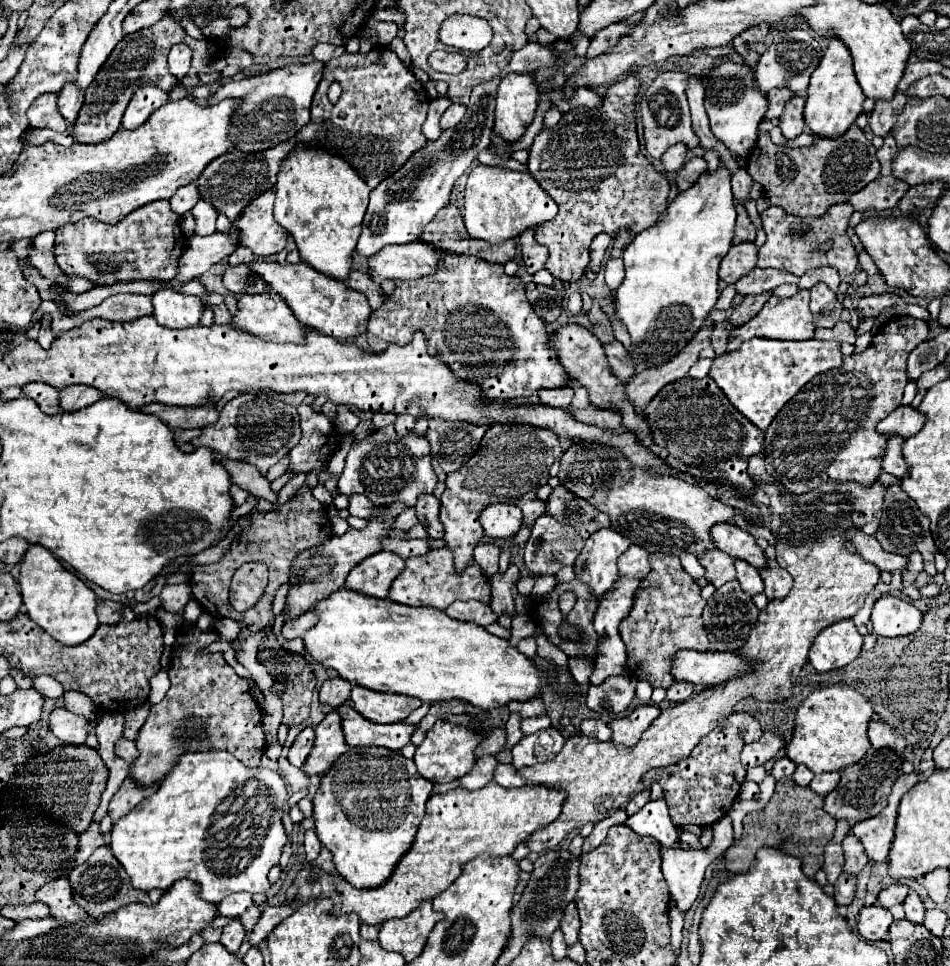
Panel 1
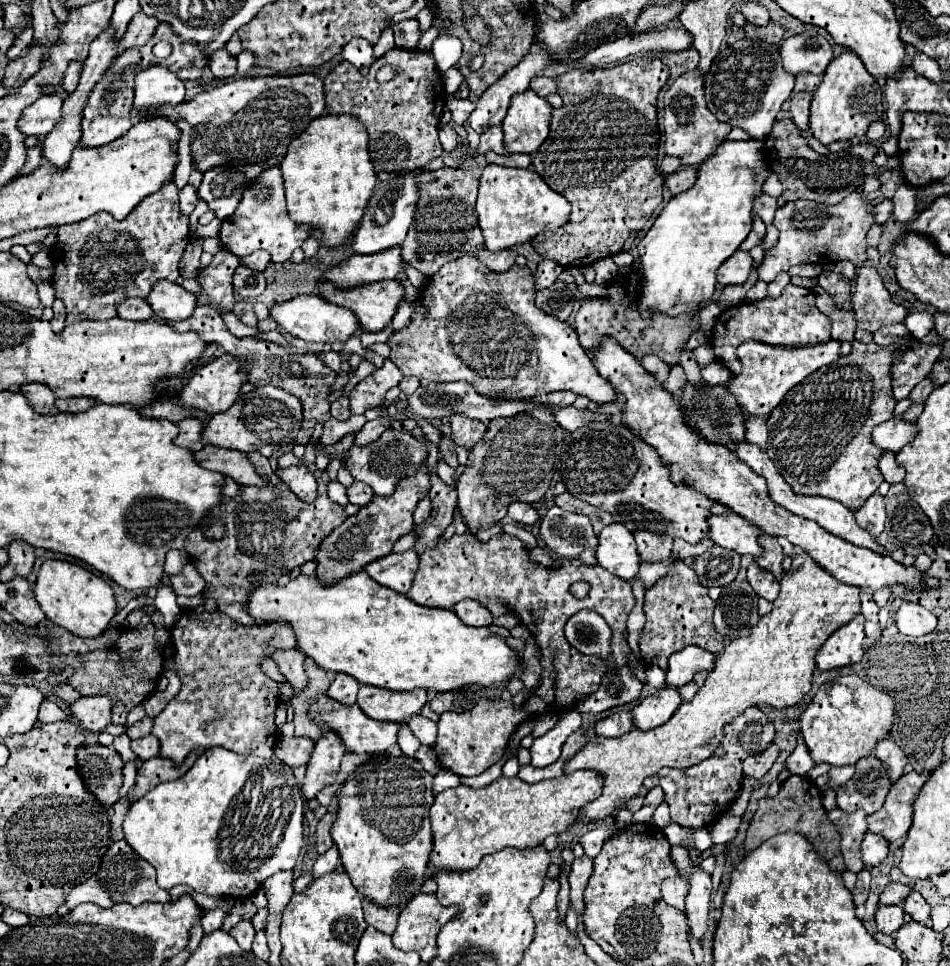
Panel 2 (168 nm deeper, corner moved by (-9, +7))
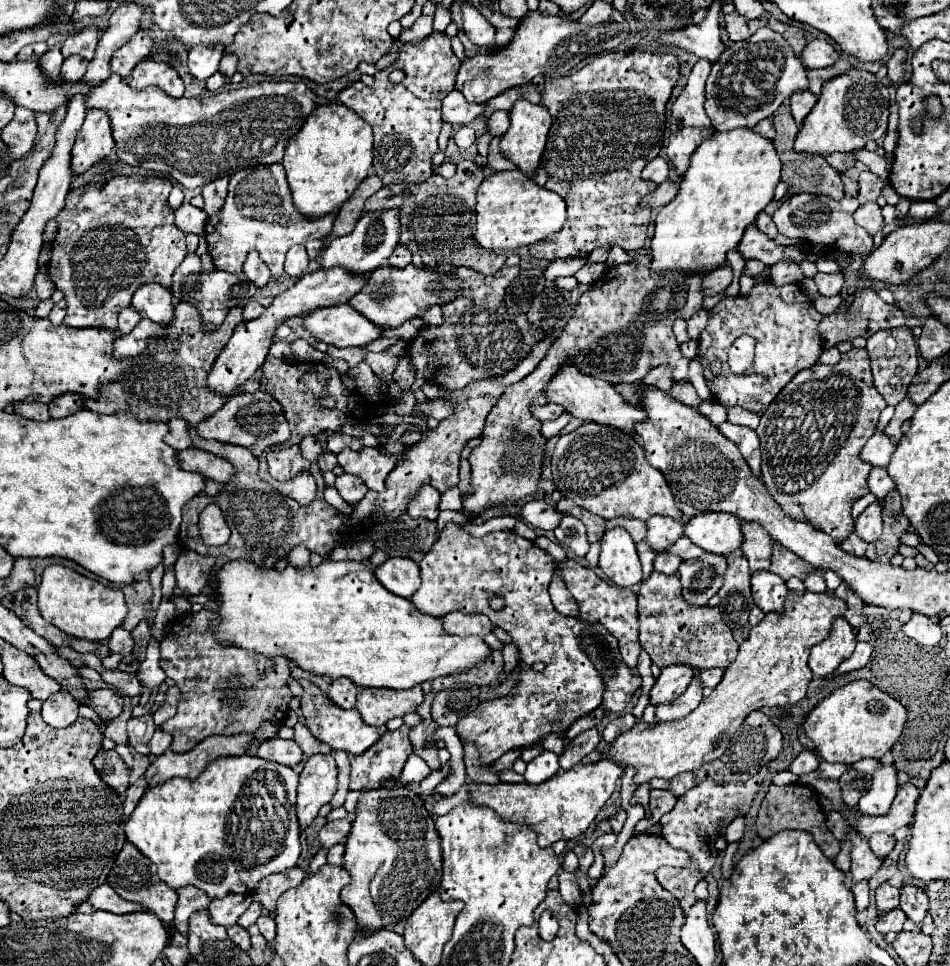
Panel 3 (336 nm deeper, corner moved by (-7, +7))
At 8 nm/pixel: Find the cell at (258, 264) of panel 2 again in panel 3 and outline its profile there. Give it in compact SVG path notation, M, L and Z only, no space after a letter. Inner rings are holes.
M253 249L253 253L249 253L249 257L247 257L245 265L243 265L243 271L245 271L245 275L247 275L257 287L263 287L263 285L269 281L269 277L271 277L269 267L261 261L261 257L257 257L257 251L255 251L255 249Z

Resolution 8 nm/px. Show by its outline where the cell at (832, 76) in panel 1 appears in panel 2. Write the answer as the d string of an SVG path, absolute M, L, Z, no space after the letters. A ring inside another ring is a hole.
M845 51L831 61L831 65L825 69L819 89L813 93L809 129L811 135L823 145L831 145L833 141L851 141L853 137L863 137L869 125L873 121L881 121L883 115L885 105L881 87L875 85L875 77L869 75L859 57L855 57L851 51Z

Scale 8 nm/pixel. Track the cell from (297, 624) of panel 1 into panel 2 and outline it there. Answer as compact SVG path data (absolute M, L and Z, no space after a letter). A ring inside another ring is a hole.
M185 609L171 629L171 645L175 671L181 679L181 691L165 707L165 711L155 717L153 735L161 741L159 755L179 765L191 751L205 751L209 747L219 745L239 755L259 755L263 759L273 759L271 749L277 739L277 727L273 721L275 709L279 705L279 685L261 671L261 659L271 657L271 653L275 653L279 647L295 649L297 641L293 629L285 623L245 627L221 611L195 613L193 609Z

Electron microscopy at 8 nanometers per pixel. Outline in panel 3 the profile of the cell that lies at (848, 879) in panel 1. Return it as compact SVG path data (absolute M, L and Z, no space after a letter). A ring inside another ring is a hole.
M867 881L855 883L855 885L851 887L851 891L853 891L853 895L855 895L857 911L863 911L863 909L867 909L867 905L869 905L869 885L867 885Z

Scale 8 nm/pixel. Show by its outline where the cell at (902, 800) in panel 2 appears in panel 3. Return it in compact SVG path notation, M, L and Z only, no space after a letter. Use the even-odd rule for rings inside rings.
M905 783L899 785L895 801L889 809L887 815L881 817L869 817L869 815L860 814L855 823L857 823L857 831L863 837L871 837L873 833L887 833L893 835L897 829L909 825L913 821L913 813L915 813L915 801L919 797L919 789L913 783Z

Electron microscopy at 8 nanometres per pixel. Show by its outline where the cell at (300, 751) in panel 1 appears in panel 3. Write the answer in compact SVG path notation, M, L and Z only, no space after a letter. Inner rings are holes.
M273 737L273 739L263 741L259 745L257 757L275 761L275 763L281 763L281 765L287 765L287 767L295 767L297 763L301 763L303 751L301 751L301 747L293 739Z

